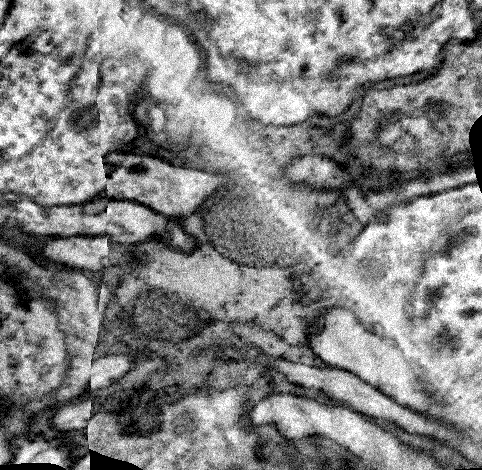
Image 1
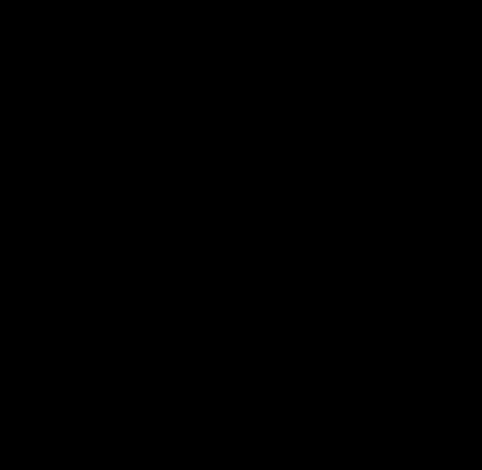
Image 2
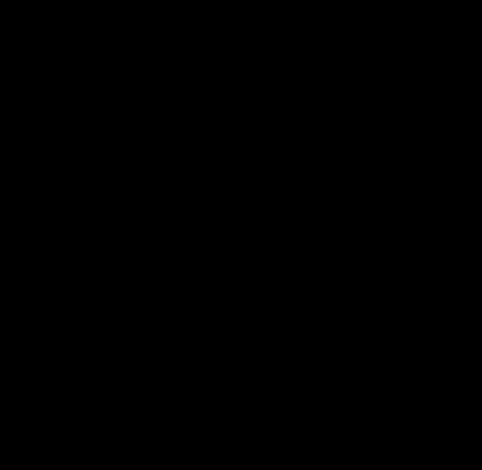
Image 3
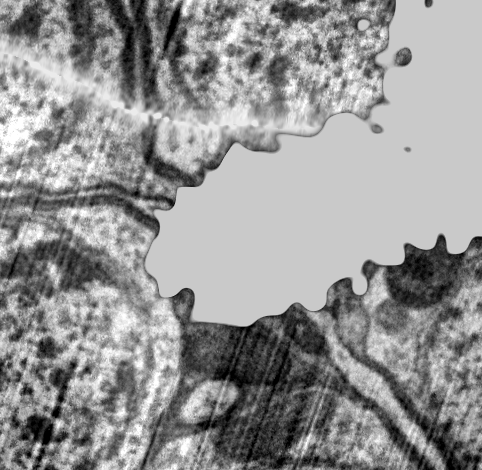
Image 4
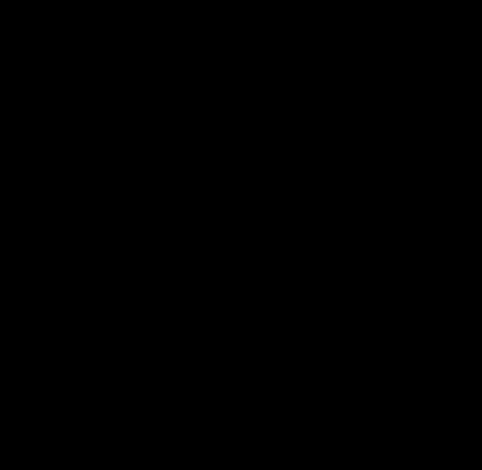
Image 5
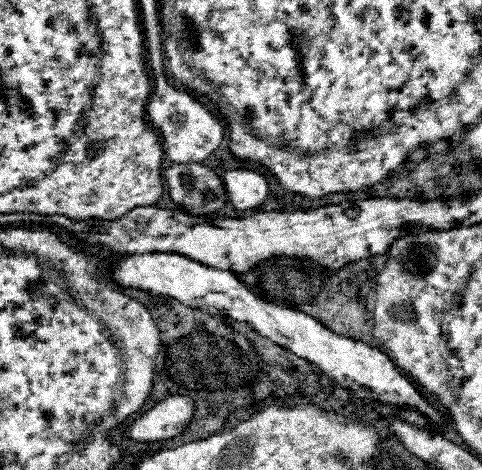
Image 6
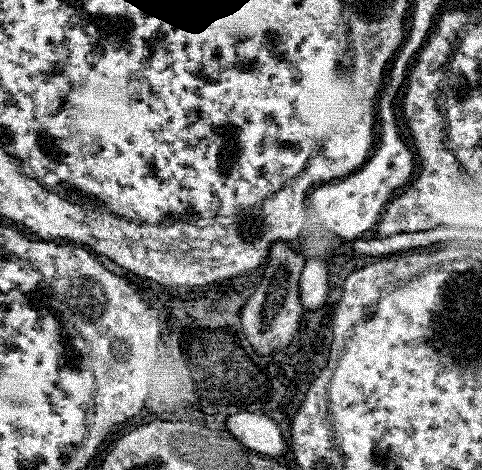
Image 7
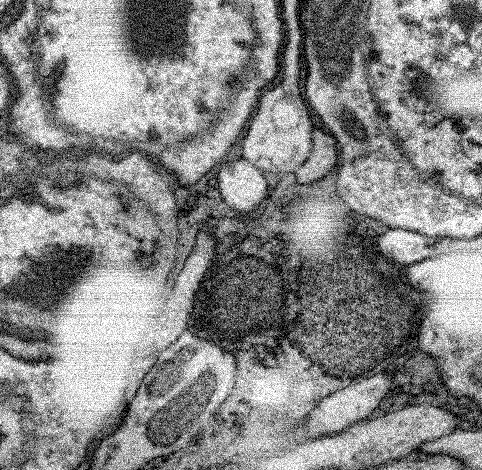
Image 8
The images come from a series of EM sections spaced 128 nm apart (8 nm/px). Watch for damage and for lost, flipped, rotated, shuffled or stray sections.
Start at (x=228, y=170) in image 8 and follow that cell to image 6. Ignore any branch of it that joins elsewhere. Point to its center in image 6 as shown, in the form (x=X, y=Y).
(x=247, y=190)

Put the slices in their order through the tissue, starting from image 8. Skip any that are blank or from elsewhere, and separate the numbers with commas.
8, 1, 6, 4, 7

